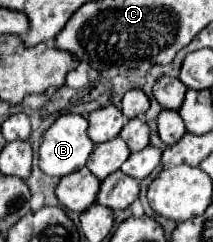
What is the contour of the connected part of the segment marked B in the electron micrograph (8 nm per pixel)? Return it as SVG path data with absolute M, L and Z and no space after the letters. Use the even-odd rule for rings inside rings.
M75 113L61 115L43 135L39 147L39 169L47 173L73 173L81 169L93 151L87 137L87 119Z

